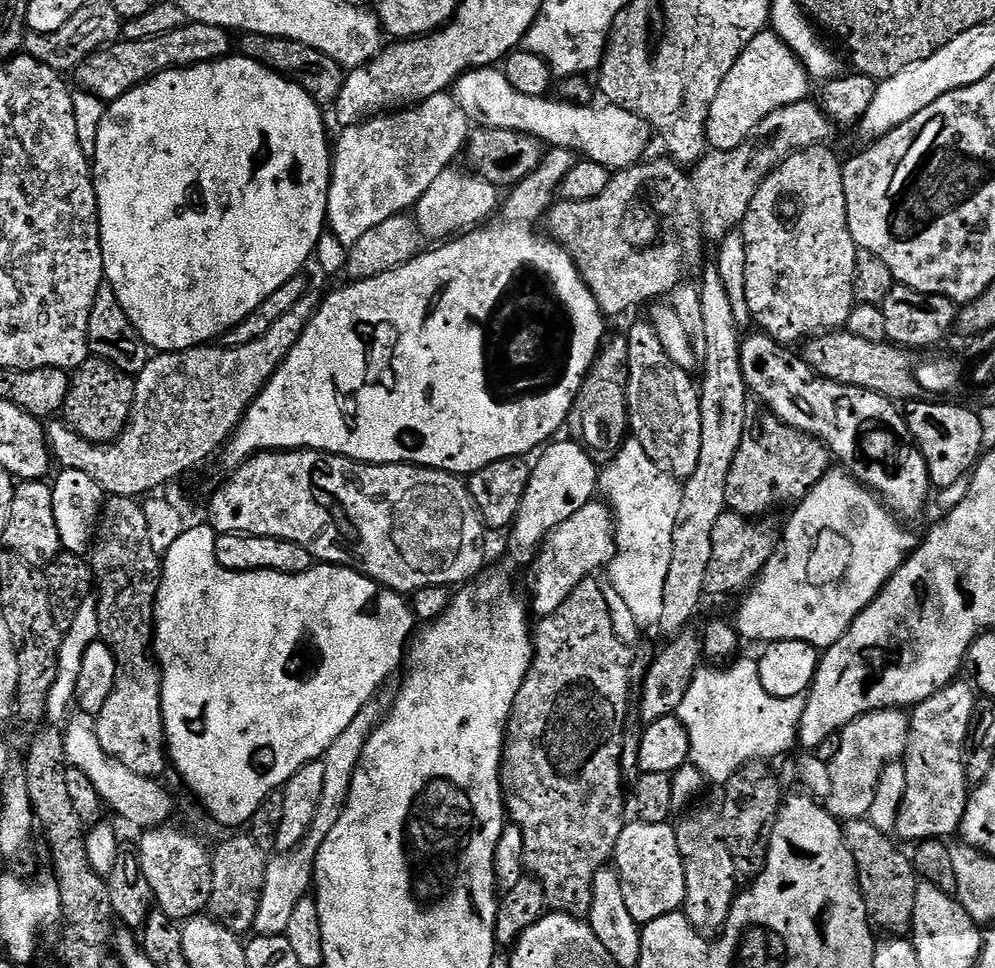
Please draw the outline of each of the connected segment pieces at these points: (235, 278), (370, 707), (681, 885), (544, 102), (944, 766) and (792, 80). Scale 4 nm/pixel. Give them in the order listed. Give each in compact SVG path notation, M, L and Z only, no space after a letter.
M229 54L229 55L227 55L227 56L225 56L225 57L223 57L223 58L221 58L221 59L218 59L218 60L211 60L211 61L210 61L210 62L209 62L209 63L208 63L208 64L195 64L195 65L194 65L194 66L193 66L193 68L171 68L171 69L170 69L170 70L166 70L166 71L165 71L165 72L158 72L158 73L156 73L156 75L155 75L155 76L151 76L151 78L150 78L150 79L149 79L149 80L146 80L146 81L144 81L144 83L142 83L142 84L139 84L139 86L137 86L137 88L131 88L131 90L130 90L130 91L129 91L129 92L127 92L127 93L126 93L126 94L122 94L122 95L121 95L121 96L119 96L119 98L117 98L117 99L116 99L116 100L114 100L114 101L111 101L111 103L109 103L109 104L108 104L108 105L107 105L107 107L105 107L105 108L108 108L108 109L106 109L106 110L105 110L105 112L104 112L104 117L102 117L102 118L101 118L101 120L100 120L100 125L98 125L98 126L97 126L97 128L96 128L96 156L95 156L95 152L94 152L94 159L93 159L93 160L92 160L92 161L91 161L91 164L90 164L90 167L91 167L91 169L92 169L92 171L93 171L93 173L94 173L94 179L95 179L95 182L96 182L96 205L97 205L97 206L98 206L98 214L99 214L99 215L100 215L100 249L101 249L101 250L102 250L102 262L103 262L103 263L104 263L104 278L105 278L105 281L106 281L106 283L107 283L107 284L108 284L108 285L110 285L110 287L111 287L111 288L113 288L113 290L115 290L115 291L116 291L116 297L117 297L117 298L118 298L118 302L119 302L119 303L120 303L120 305L121 305L121 306L122 306L122 310L126 310L126 314L127 314L127 315L128 315L128 317L129 317L129 318L130 318L130 322L131 322L131 323L132 323L132 325L133 325L133 326L135 326L135 328L136 328L136 329L137 329L137 330L138 330L138 334L139 334L139 335L140 335L140 337L141 337L141 338L142 338L142 339L143 339L143 340L145 340L145 342L146 342L146 343L148 343L148 346L149 346L149 349L152 349L152 350L155 350L155 351L156 351L156 352L157 352L157 353L161 353L161 352L181 352L181 351L182 351L182 350L186 350L186 349L187 349L187 348L199 348L199 347L201 347L201 346L204 346L204 345L207 345L207 344L208 344L208 343L209 343L209 342L212 342L212 341L215 341L215 340L212 340L212 339L214 339L214 338L215 338L215 336L216 336L216 339L217 339L217 338L220 338L220 337L223 337L223 335L224 335L224 333L225 333L225 332L228 332L228 331L229 331L229 330L231 330L231 328L233 328L233 327L234 327L234 326L238 326L238 322L242 322L242 318L246 318L246 314L250 314L250 313L251 313L251 312L253 312L253 311L254 311L254 310L258 310L258 306L262 306L262 302L266 302L266 298L270 298L270 294L274 294L274 293L275 293L275 292L276 292L276 291L277 291L277 290L278 290L278 289L280 289L280 288L281 288L281 286L283 286L283 284L285 284L285 283L286 283L286 281L287 281L287 280L295 280L295 279L297 279L297 277L299 277L299 276L300 276L300 275L301 275L301 273L300 273L300 267L302 267L302 266L303 266L303 264L304 264L304 263L306 263L306 262L307 262L307 260L308 260L308 259L309 259L309 261L311 261L311 260L312 260L312 259L313 259L313 256L314 256L314 253L315 253L315 250L316 250L316 244L317 244L317 243L318 243L318 242L319 242L319 238L320 238L320 236L321 236L321 235L323 235L323 233L324 233L324 232L325 232L325 231L326 231L326 221L327 221L327 218L328 218L328 187L329 187L329 186L330 186L330 182L331 182L331 181L332 181L332 157L333 157L333 155L334 155L334 152L333 152L333 149L332 149L332 148L331 148L331 147L330 147L330 140L329 140L329 144L328 144L328 132L327 132L327 130L326 130L326 129L324 129L324 116L323 116L323 114L322 114L322 113L320 113L320 108L321 108L321 105L320 105L320 104L319 104L319 103L318 103L318 102L317 102L317 100L316 100L316 99L315 99L315 98L314 98L314 97L313 97L313 96L311 96L311 95L310 95L310 94L309 94L309 93L308 93L308 90L307 90L307 88L305 88L305 87L303 87L303 86L301 86L301 85L299 85L299 84L295 84L295 83L294 83L294 82L293 82L293 81L292 81L292 80L290 80L290 79L288 79L288 77L286 77L286 76L282 76L282 75L280 75L280 73L278 73L278 72L274 72L274 71L272 71L272 69L270 69L270 68L267 68L267 67L266 67L266 66L265 66L265 64L259 64L259 62L258 62L258 61L257 61L257 60L252 60L252 59L250 59L250 58L249 58L249 57L248 57L248 56L242 56L242 55L239 55L239 54Z
M374 698L366 706L362 706L362 710L358 710L354 722L350 722L350 726L346 726L346 730L342 730L342 734L338 734L338 738L334 738L332 745L325 750L322 759L326 774L322 781L322 796L318 798L318 808L314 810L314 820L310 822L308 832L296 847L281 851L276 854L280 856L268 860L254 925L256 936L285 935L294 908L298 906L300 899L309 895L314 884L318 850L322 842L326 842L326 834L330 834L330 830L334 830L334 825L338 823L344 803L348 800L352 775L356 773L356 763L360 761L368 736L376 729L381 719L382 708L380 712L379 699Z
M625 823L616 843L614 867L620 875L622 899L626 902L626 910L630 910L630 918L634 918L637 924L643 926L654 918L662 918L666 914L683 909L686 878L683 876L683 860L679 856L676 831L671 823L660 825Z
M496 66L465 72L455 81L454 99L473 125L521 132L524 136L539 140L541 145L566 148L609 170L633 167L639 161L636 159L647 150L648 139L654 136L644 117L616 104L604 102L601 108L587 108L589 105L584 102L550 100L547 95L531 97L530 94L519 93Z
M958 680L913 707L908 748L902 758L906 788L894 829L899 841L942 840L959 831L970 793L962 754L973 727L976 701L975 689Z
M771 30L758 33L746 46L746 50L742 50L730 74L726 74L710 106L708 120L704 123L707 147L725 152L744 144L774 110L805 99L809 95L808 84L810 85L808 71L779 36Z

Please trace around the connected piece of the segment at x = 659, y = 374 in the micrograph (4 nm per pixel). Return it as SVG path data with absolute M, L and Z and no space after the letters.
M647 321L638 322L631 326L628 340L624 342L626 350L625 392L627 394L628 420L631 433L639 440L646 456L663 473L668 473L677 480L687 480L696 470L700 456L701 440L701 406L699 389L691 380L692 376L680 369L667 356L654 327Z

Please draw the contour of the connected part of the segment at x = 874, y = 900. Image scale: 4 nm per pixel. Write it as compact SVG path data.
M850 820L843 825L844 845L856 863L856 879L868 911L869 921L884 934L904 934L909 931L914 914L914 898L918 873L913 861L896 849L897 841L887 831L875 829L871 822Z

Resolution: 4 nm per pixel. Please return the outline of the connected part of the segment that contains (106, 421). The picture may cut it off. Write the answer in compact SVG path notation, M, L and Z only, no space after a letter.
M89 358L82 367L75 369L71 377L62 409L63 419L83 440L107 444L115 441L128 424L135 393L136 382L129 373L118 370L105 360Z

